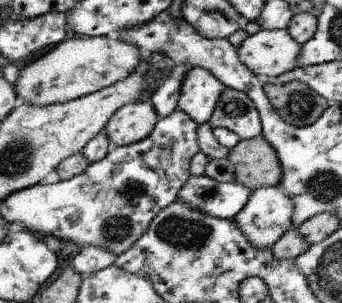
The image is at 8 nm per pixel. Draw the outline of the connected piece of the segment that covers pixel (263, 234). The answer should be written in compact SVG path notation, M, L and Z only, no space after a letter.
M276 185L258 187L251 193L246 207L233 219L252 245L266 249L293 229L292 213L292 199Z

